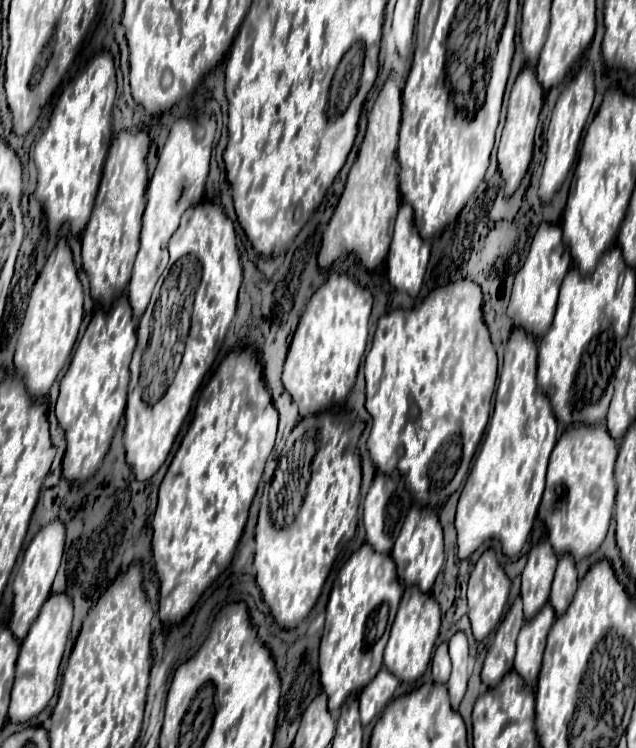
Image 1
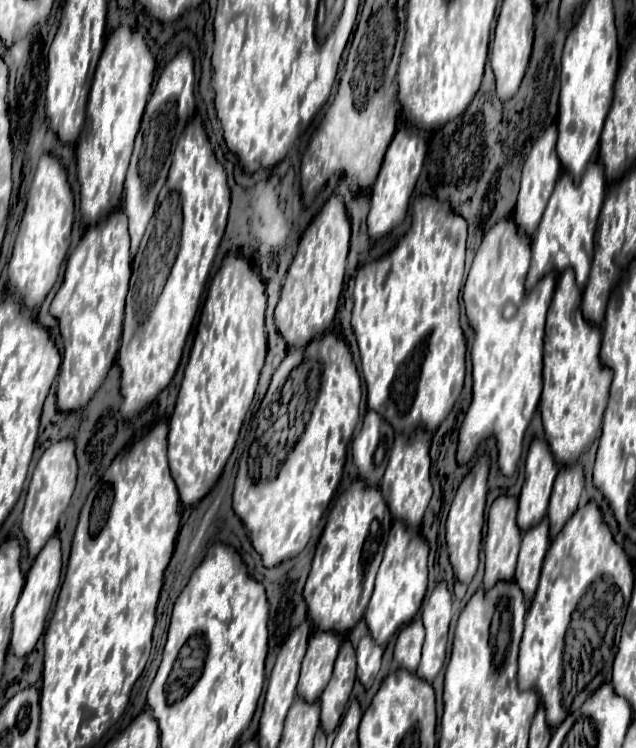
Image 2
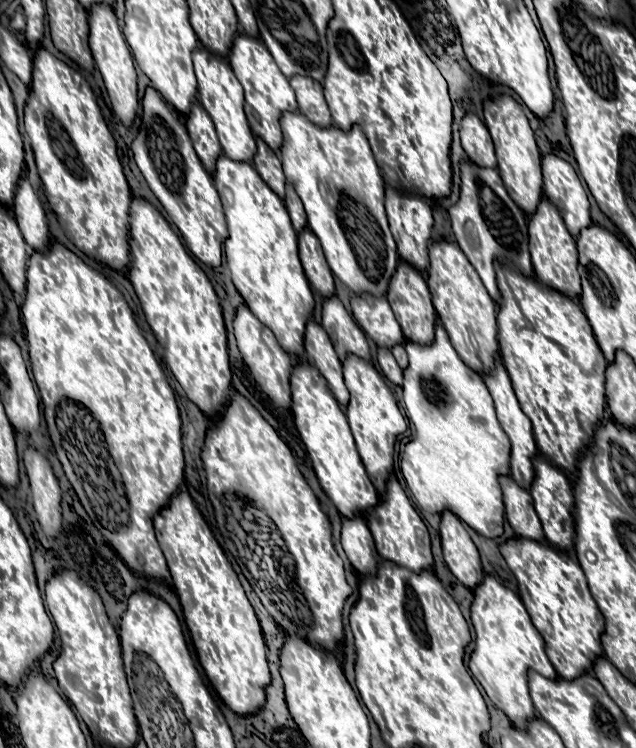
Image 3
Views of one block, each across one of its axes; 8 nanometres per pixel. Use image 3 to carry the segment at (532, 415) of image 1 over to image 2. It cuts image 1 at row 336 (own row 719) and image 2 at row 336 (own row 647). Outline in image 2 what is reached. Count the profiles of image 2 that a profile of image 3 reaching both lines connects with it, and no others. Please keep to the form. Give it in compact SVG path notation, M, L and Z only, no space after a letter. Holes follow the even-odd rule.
M512 218L498 220L484 234L462 292L466 316L476 332L476 338L470 352L474 378L472 404L460 428L456 458L460 464L466 464L480 440L494 434L498 440L498 464L504 476L510 476L516 470L524 430L530 424L540 400L544 320L556 286L556 274L550 272L542 276L532 290L526 290L524 280L528 266L530 238L518 232ZM508 304L516 308L512 316L506 316Z

